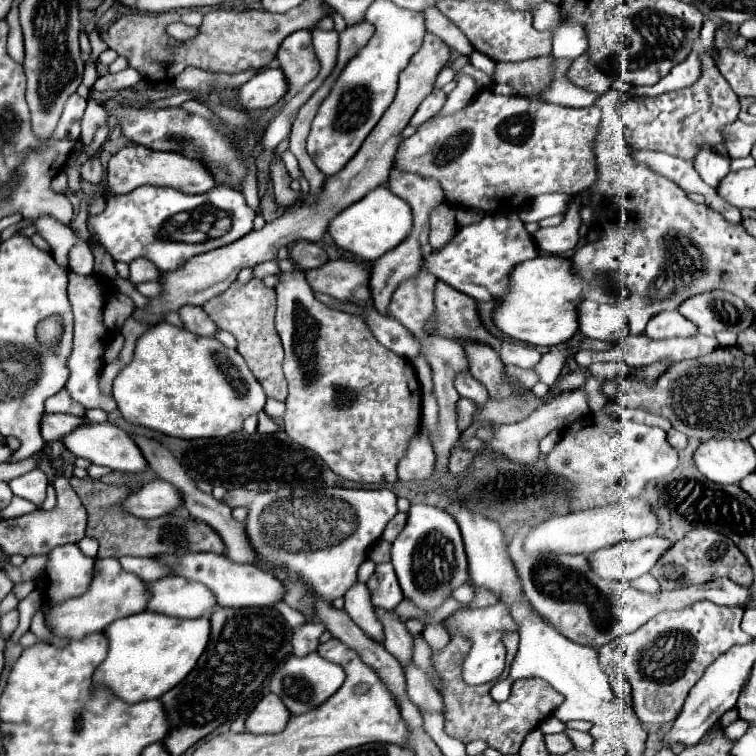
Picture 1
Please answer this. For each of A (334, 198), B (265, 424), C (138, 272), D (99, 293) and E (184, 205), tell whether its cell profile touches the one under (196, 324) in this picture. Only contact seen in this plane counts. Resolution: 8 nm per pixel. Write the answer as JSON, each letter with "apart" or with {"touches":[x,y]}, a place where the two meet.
{"A":{"touches":[189,304]},"B":"apart","C":"apart","D":"apart","E":"apart"}

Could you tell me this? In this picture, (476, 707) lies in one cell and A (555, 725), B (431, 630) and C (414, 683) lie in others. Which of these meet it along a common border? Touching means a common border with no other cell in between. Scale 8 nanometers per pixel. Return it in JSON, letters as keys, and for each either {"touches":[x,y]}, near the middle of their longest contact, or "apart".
{"A":{"touches":[544,719]},"B":{"touches":[444,647]},"C":{"touches":[443,703]}}

